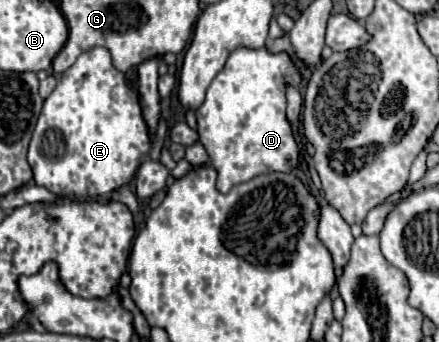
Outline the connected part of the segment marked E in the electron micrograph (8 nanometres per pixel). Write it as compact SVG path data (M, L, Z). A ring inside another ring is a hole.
M90 48L62 74L50 98L44 100L28 162L38 186L54 194L96 198L128 186L148 158L150 144L138 94L112 64L106 48Z

